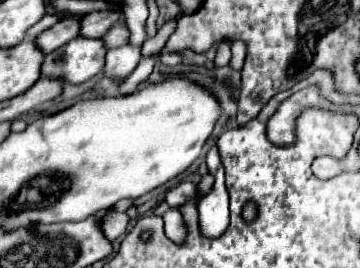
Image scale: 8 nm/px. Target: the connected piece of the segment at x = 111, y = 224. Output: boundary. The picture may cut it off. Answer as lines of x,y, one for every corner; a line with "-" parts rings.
108,212
102,218
102,230
104,230
106,238
110,238
110,240
116,240
120,234
124,234
128,224
130,224
130,218
124,212

